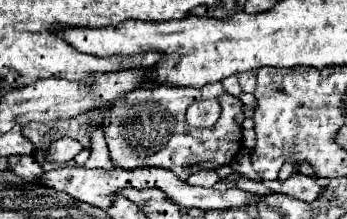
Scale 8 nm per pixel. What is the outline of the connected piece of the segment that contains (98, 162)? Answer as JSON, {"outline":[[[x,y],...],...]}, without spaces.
{"outline":[[[96,128],[90,136],[91,154],[84,163],[85,168],[100,168],[105,170],[114,170],[115,167],[109,159],[109,151],[105,141],[104,133],[101,128]]]}

